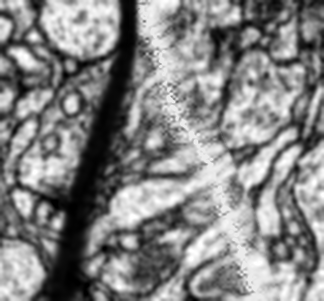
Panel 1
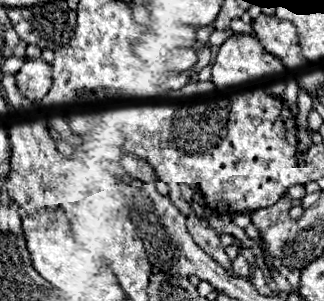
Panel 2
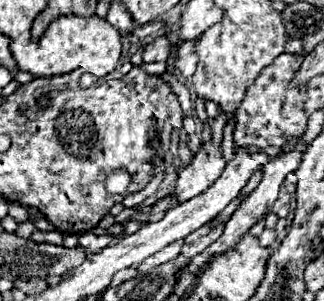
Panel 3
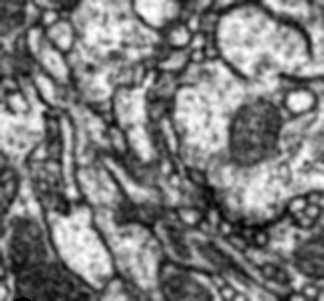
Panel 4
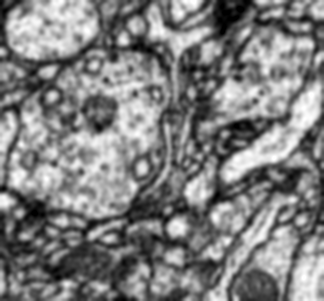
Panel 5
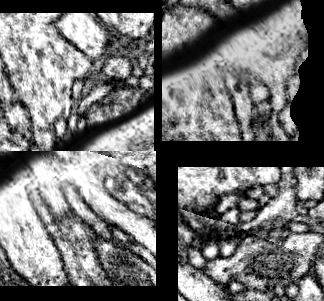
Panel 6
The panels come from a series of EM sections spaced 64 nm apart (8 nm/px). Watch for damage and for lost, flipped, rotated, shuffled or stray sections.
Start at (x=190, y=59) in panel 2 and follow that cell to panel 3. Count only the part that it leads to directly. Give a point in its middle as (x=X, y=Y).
(x=156, y=52)

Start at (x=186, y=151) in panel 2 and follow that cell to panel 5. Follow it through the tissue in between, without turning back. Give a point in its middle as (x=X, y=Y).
(x=87, y=153)

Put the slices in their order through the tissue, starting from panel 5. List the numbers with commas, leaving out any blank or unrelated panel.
5, 1, 3, 6, 4, 2

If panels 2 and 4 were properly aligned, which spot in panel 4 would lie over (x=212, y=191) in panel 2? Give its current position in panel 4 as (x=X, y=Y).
(x=229, y=211)

